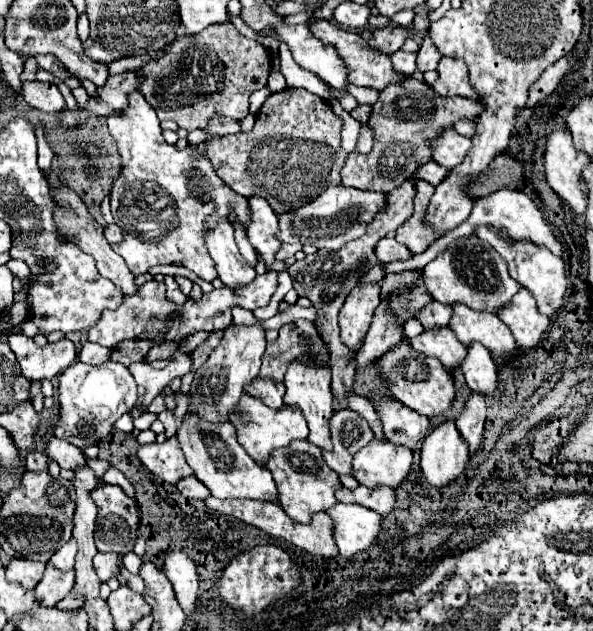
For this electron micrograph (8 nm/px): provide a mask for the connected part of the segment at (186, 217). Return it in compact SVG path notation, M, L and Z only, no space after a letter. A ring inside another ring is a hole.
M132 92L128 102L130 106L120 116L108 118L108 130L118 144L122 166L120 176L112 184L110 206L114 222L122 228L124 240L112 244L112 248L126 260L132 274L148 272L148 268L156 264L182 264L194 268L194 274L202 280L212 282L218 274L214 260L210 260L206 252L202 232L206 232L212 218L218 216L226 216L230 224L238 222L246 230L250 226L248 198L224 184L208 158L190 160L186 150L166 144L156 112L140 92ZM230 216L234 216L234 220Z

